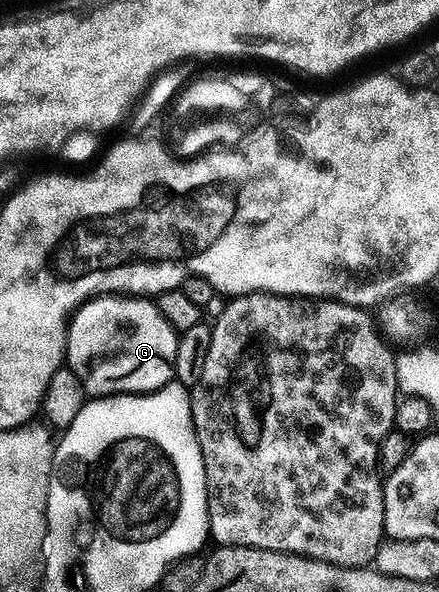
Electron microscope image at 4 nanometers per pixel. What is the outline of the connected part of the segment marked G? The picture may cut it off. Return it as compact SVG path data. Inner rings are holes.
M100 296L83 303L67 323L66 365L83 382L88 396L106 398L109 394L150 394L175 376L179 334L161 316L158 305L143 296Z

